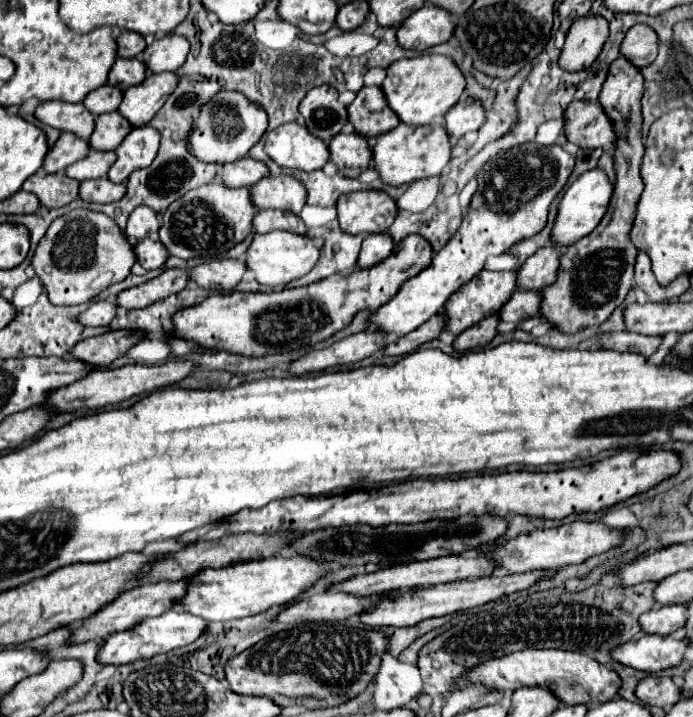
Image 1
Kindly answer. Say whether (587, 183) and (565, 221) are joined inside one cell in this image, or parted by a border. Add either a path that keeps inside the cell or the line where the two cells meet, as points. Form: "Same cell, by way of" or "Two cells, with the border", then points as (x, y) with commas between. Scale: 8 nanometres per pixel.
Same cell, by way of (572, 210), (564, 219)

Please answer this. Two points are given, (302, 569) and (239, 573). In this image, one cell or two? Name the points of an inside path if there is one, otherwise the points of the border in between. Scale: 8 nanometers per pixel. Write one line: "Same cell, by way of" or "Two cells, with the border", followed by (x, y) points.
Same cell, by way of (266, 567), (239, 572)

